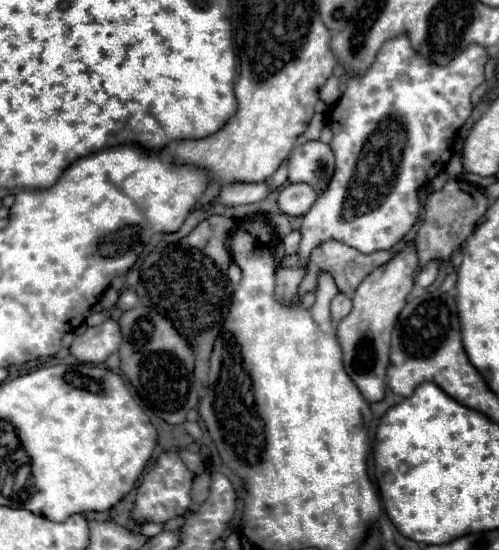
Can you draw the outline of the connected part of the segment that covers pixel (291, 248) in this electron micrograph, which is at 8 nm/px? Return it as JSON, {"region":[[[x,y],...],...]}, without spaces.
{"region":[[[292,231],[288,233],[284,239],[284,245],[286,245],[286,255],[294,255],[298,251],[298,243],[300,243],[300,231]]]}

